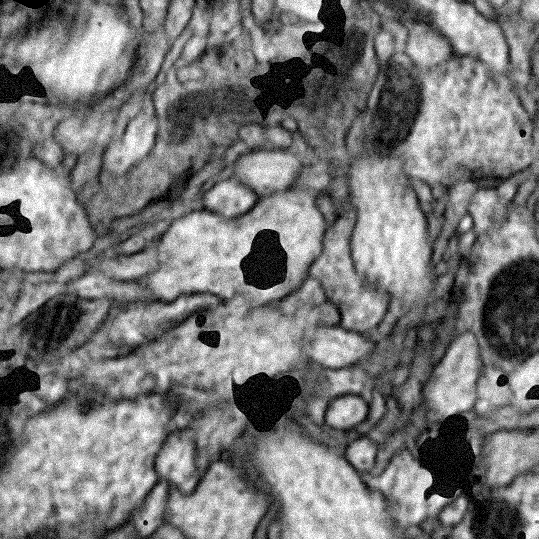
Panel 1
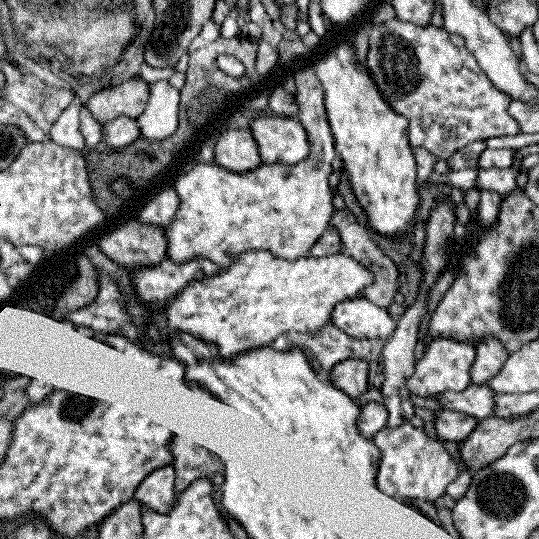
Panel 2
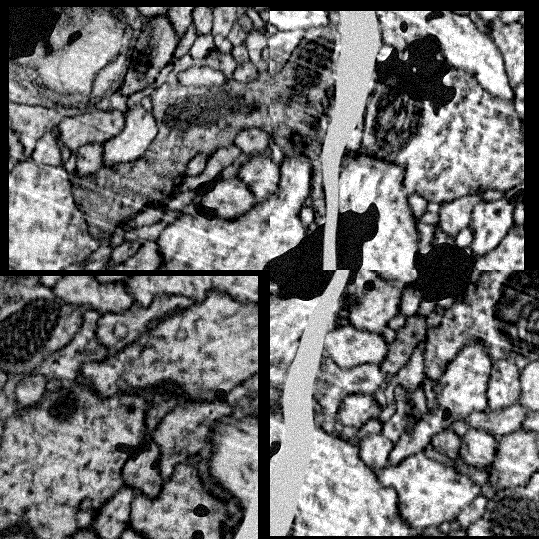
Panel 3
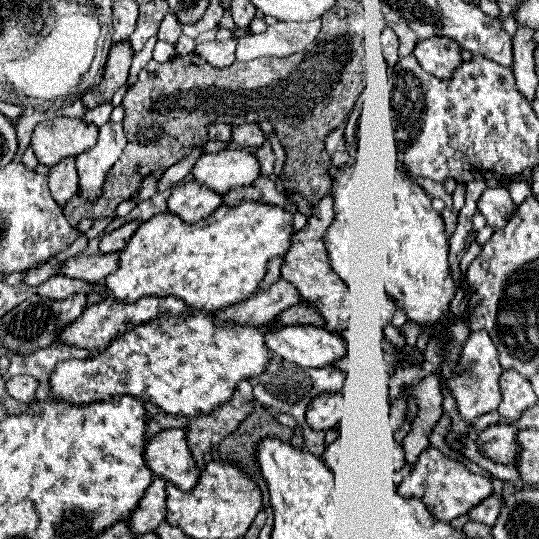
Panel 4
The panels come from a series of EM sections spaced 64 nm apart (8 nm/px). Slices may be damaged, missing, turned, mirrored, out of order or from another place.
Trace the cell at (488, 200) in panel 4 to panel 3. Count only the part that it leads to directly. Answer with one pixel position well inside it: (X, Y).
(492, 219)

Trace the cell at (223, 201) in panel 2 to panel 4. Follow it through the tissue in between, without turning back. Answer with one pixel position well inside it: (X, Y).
(210, 265)

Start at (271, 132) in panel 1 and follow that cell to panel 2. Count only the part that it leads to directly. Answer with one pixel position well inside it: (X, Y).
(281, 103)

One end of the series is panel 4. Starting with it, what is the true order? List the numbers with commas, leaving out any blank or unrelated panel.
4, 1, 3, 2

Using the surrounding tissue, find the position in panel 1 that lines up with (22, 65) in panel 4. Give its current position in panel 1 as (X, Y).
(53, 65)

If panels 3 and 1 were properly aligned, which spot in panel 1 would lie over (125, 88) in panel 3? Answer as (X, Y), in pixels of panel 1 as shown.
(127, 84)

